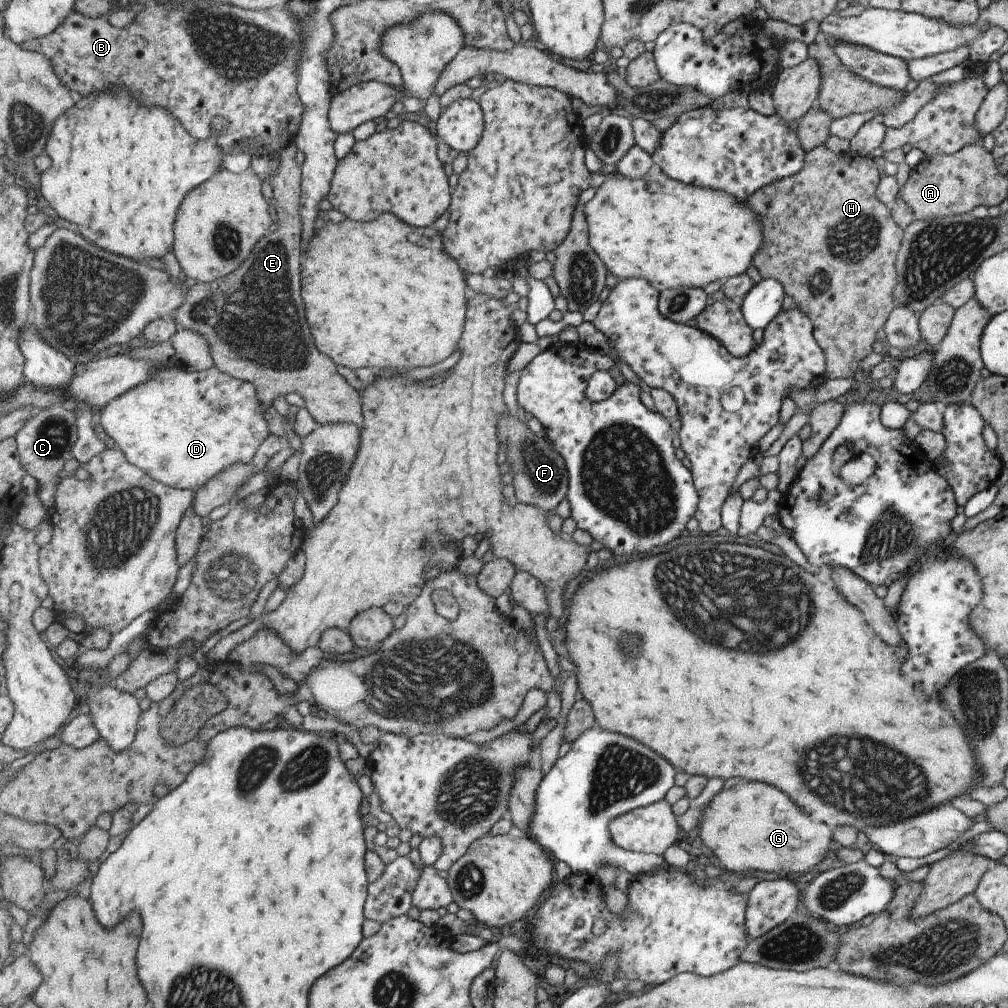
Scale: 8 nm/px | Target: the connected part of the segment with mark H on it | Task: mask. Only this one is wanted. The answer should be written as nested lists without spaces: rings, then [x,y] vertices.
[[[820,144],[809,149],[804,154],[804,163],[797,174],[790,177],[773,181],[764,187],[758,188],[752,195],[745,200],[746,207],[758,215],[760,219],[760,247],[755,254],[755,265],[759,267],[761,278],[771,278],[781,283],[782,289],[787,296],[791,296],[796,307],[809,318],[812,324],[812,335],[816,343],[824,354],[824,376],[829,380],[835,378],[853,378],[852,374],[857,368],[857,362],[863,360],[872,350],[875,332],[884,326],[885,319],[889,316],[894,307],[892,292],[896,283],[894,271],[895,255],[900,247],[902,230],[893,222],[890,209],[882,202],[877,200],[875,189],[879,180],[877,166],[870,155],[859,155],[853,153],[843,153],[837,155]]]

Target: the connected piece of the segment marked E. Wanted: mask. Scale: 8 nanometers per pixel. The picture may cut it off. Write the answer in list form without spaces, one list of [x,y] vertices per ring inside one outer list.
[[[290,144],[287,149],[283,150],[280,154],[282,160],[280,169],[278,172],[269,179],[274,186],[274,200],[276,205],[275,214],[277,216],[278,227],[272,235],[265,236],[261,239],[251,251],[248,259],[236,270],[226,274],[225,276],[217,277],[213,282],[201,282],[196,281],[188,292],[188,299],[175,311],[173,317],[175,321],[178,322],[179,329],[187,327],[188,329],[199,331],[209,342],[212,348],[212,353],[214,356],[215,365],[217,365],[225,374],[229,376],[236,377],[256,386],[256,391],[258,392],[257,398],[262,403],[262,408],[264,412],[270,410],[273,406],[273,400],[277,400],[279,396],[290,395],[291,393],[300,394],[306,400],[306,407],[309,410],[309,414],[313,415],[313,420],[317,426],[328,425],[328,424],[343,424],[351,423],[352,425],[357,425],[361,427],[364,423],[364,413],[362,412],[362,400],[361,393],[355,390],[355,387],[351,386],[339,372],[337,372],[337,366],[333,359],[326,354],[323,354],[316,345],[312,335],[312,329],[308,323],[308,317],[306,316],[306,310],[303,302],[303,291],[302,291],[302,165],[297,164],[297,146],[296,144]]]

